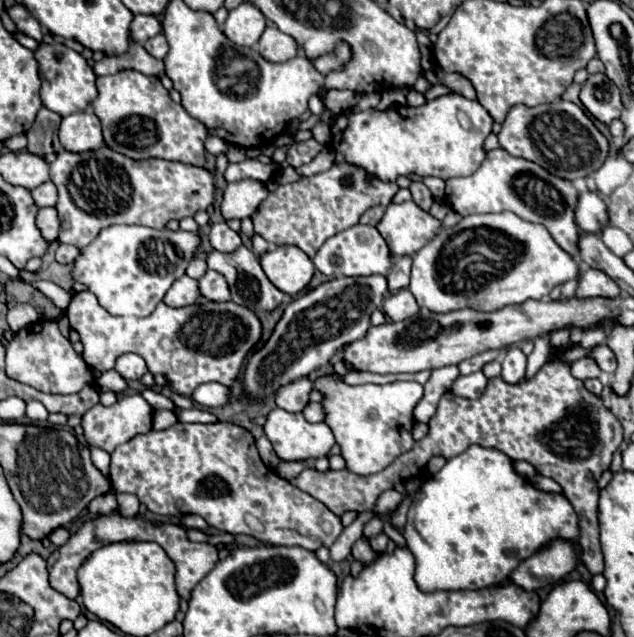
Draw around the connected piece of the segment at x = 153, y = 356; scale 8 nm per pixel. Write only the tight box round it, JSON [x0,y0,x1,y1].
[66,291,262,397]

